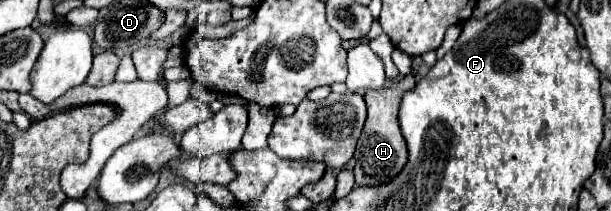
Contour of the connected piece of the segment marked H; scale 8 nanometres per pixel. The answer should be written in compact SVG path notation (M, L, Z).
M414 72L404 76L402 80L394 82L388 88L382 90L372 90L364 94L366 106L368 106L368 118L366 118L366 126L362 130L362 136L358 140L356 146L356 166L354 166L354 174L356 174L356 184L358 186L380 186L384 182L394 180L394 176L398 176L404 168L404 164L408 162L408 148L406 148L406 140L400 132L400 124L398 124L398 108L400 108L400 100L404 96L404 92L414 88Z

